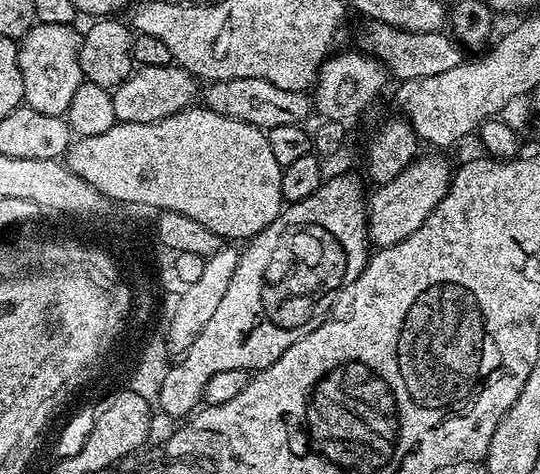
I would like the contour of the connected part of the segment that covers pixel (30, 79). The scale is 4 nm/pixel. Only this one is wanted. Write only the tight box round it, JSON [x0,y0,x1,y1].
[18,23,84,117]

